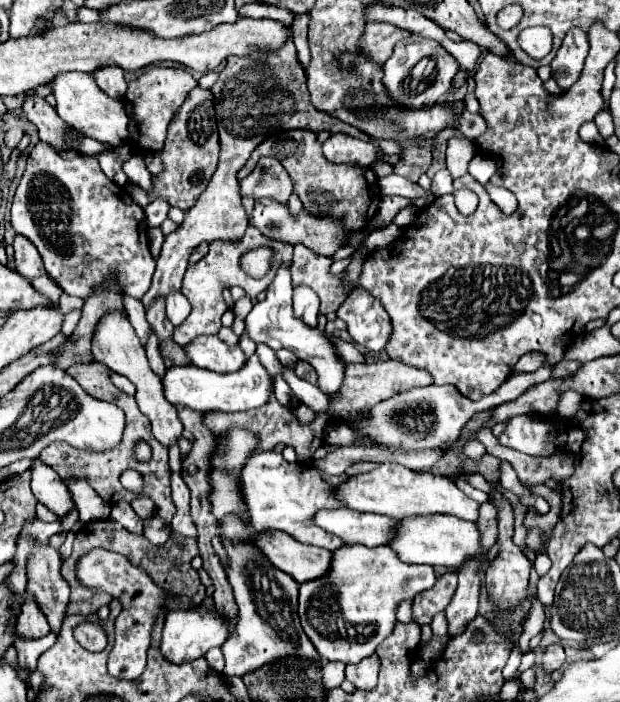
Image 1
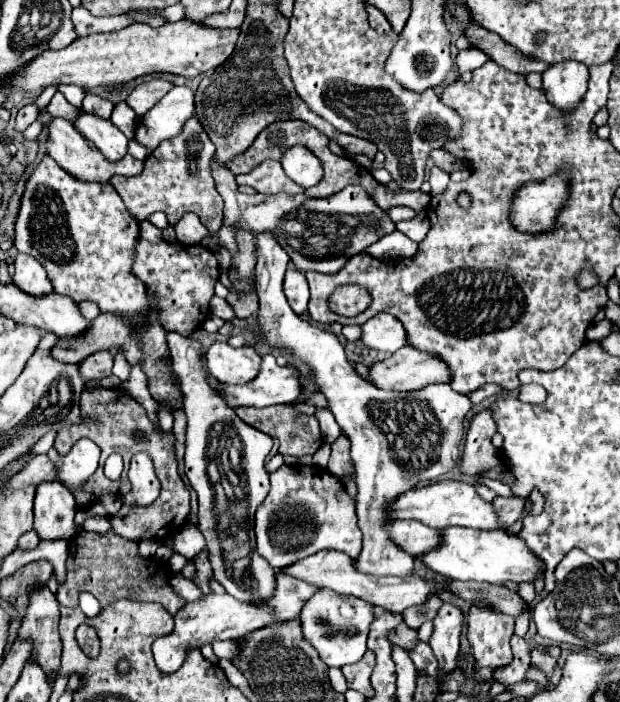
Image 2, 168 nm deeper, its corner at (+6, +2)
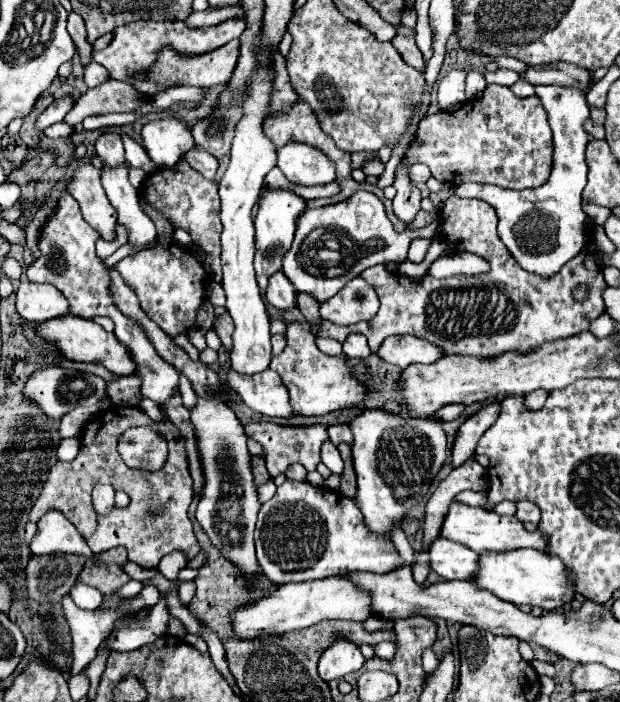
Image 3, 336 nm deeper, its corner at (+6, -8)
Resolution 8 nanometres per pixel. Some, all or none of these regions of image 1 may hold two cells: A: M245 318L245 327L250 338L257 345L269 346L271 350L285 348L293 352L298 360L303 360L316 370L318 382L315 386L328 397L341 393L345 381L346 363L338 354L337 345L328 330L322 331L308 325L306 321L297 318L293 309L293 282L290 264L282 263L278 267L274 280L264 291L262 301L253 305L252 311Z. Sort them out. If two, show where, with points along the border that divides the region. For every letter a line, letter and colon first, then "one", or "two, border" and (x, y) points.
A: one

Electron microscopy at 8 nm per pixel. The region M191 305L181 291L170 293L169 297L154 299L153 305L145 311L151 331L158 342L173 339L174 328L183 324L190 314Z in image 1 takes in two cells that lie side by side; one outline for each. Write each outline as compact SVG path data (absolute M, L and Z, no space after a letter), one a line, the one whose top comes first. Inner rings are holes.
M181 291L170 293L169 297L165 298L165 314L171 325L178 327L183 324L182 322L188 318L190 311L190 302Z
M154 299L153 305L145 311L146 320L150 324L151 331L158 337L158 342L173 339L174 325L171 325L165 314L165 299Z

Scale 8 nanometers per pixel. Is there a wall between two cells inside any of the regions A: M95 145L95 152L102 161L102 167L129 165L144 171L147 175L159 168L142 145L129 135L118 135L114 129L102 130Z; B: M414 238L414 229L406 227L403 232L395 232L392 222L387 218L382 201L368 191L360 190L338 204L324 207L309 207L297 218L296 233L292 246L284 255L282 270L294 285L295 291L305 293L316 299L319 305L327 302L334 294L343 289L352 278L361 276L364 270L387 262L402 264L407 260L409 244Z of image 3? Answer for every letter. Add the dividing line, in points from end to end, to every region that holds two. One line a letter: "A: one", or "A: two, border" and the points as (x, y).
A: two, border (121, 135), (124, 157), (127, 164)
B: one

